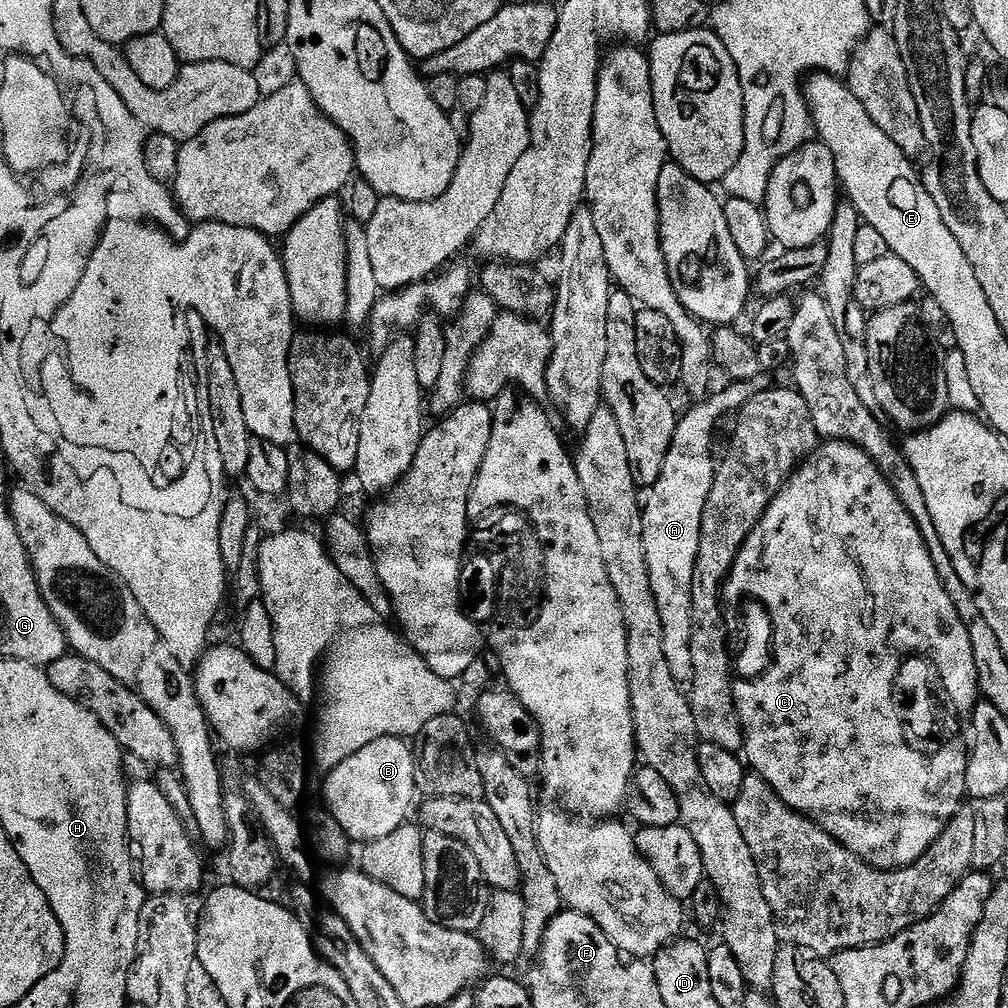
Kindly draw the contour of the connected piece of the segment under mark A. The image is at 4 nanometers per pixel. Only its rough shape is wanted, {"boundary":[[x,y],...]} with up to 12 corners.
{"boundary":[[727,394],[677,419],[642,508],[666,662],[691,685],[690,586]]}

